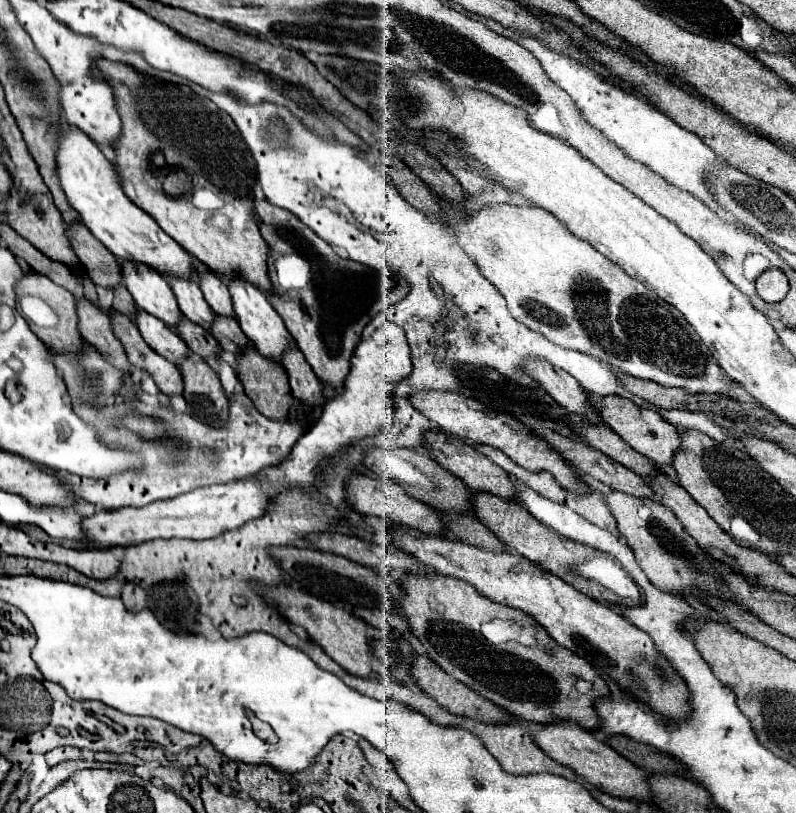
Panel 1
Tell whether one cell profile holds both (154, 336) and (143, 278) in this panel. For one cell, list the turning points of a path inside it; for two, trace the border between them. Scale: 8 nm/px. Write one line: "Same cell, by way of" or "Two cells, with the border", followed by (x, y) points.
Two cells, with the border (137, 308), (147, 312), (147, 314), (151, 314), (151, 316), (156, 316), (159, 320), (163, 321), (163, 324), (168, 325), (172, 331), (176, 331)

